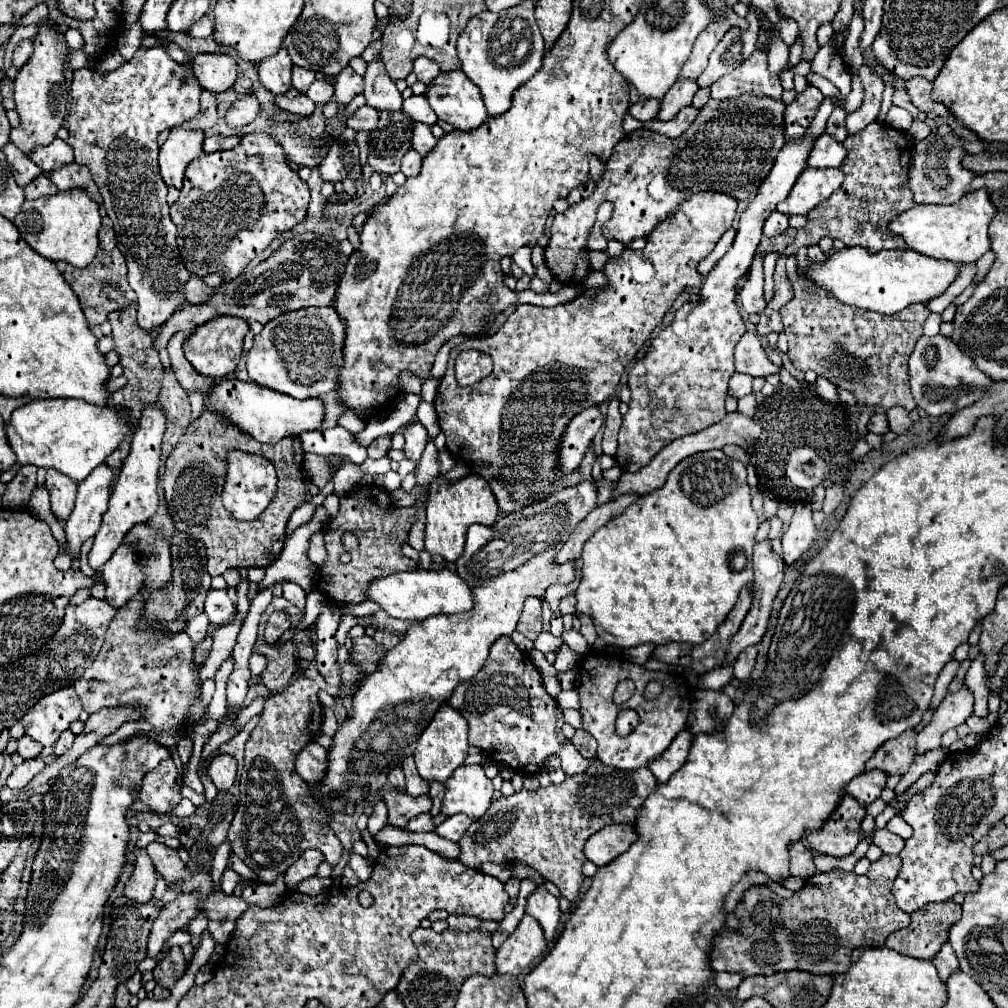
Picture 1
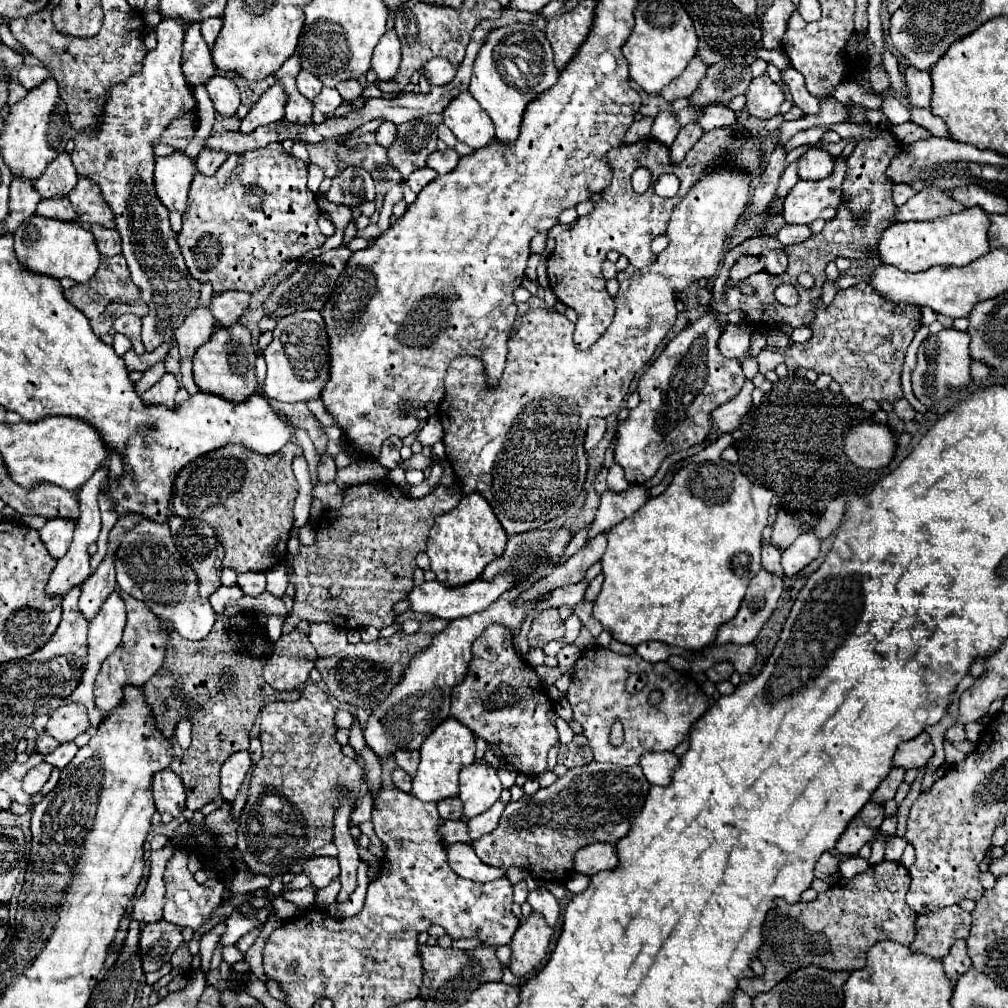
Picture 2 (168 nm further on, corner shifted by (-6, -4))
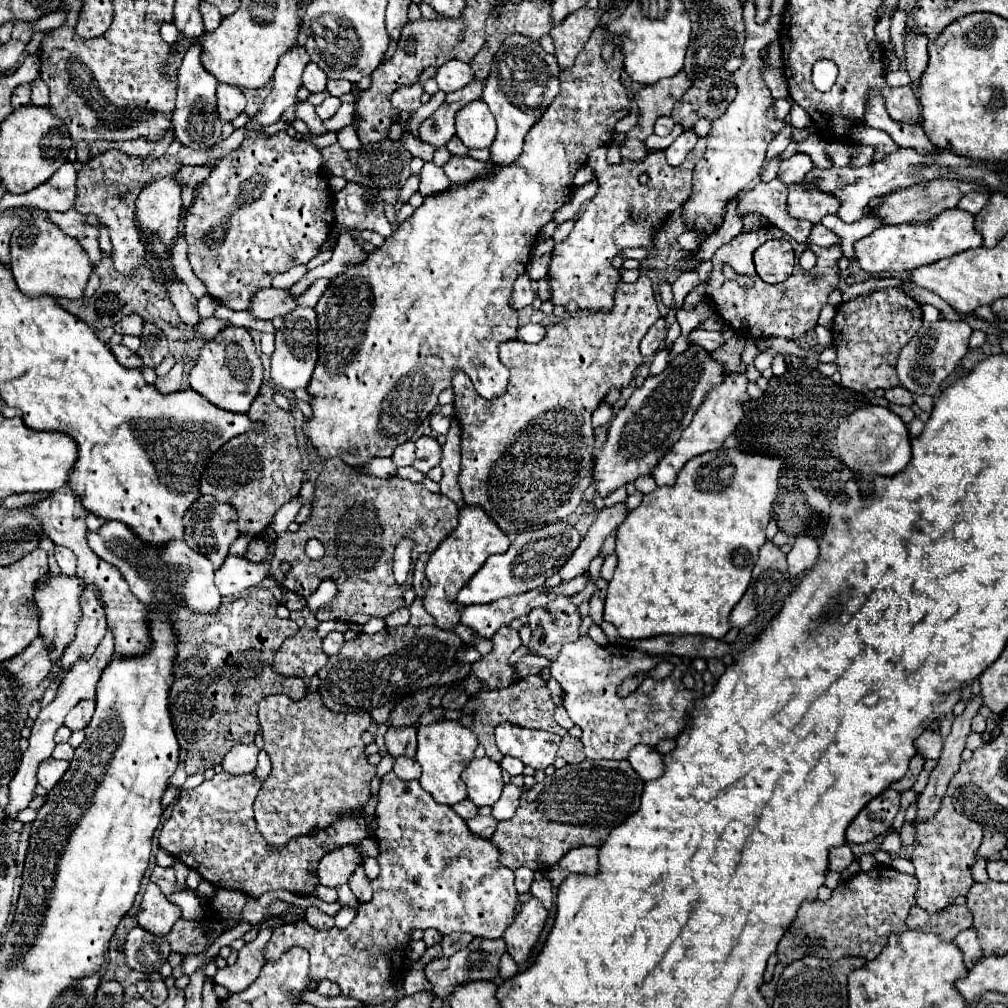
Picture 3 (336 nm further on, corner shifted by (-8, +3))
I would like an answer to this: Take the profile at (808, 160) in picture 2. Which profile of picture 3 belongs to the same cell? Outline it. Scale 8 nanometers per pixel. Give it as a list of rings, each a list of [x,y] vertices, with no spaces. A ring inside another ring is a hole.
[[[796,153],[796,155],[792,155],[790,159],[784,159],[784,161],[782,161],[778,179],[782,179],[786,185],[790,185],[790,183],[800,183],[800,181],[812,171],[812,167],[814,167],[814,165],[812,165],[810,155],[806,155],[806,153]]]

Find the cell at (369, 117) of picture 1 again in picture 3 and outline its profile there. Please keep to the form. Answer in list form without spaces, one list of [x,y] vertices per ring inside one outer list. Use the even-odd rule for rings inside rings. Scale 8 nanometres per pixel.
[[[404,129],[404,133],[402,133],[402,137],[400,137],[400,143],[414,155],[414,157],[420,157],[420,159],[424,159],[424,161],[430,161],[432,159],[432,153],[434,153],[434,149],[432,147],[428,147],[424,141],[420,141],[418,137],[414,137],[412,135],[412,131],[408,131],[408,129]]]

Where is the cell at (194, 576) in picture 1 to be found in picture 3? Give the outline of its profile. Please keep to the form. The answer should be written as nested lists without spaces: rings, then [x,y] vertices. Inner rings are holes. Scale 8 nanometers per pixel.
[[[210,495],[200,497],[184,515],[184,541],[190,549],[196,553],[206,555],[214,569],[220,569],[224,559],[228,557],[228,547],[238,539],[238,527],[236,527],[236,511],[228,507],[226,503],[216,503]]]

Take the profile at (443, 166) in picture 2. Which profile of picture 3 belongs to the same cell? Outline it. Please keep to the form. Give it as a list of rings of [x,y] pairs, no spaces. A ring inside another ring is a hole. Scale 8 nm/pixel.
[[[452,155],[450,161],[448,161],[442,169],[444,169],[444,173],[448,175],[448,179],[450,179],[452,183],[464,185],[464,183],[472,181],[474,177],[480,177],[480,175],[490,173],[490,163],[476,161],[476,159],[468,157],[468,155],[464,155],[464,157]]]

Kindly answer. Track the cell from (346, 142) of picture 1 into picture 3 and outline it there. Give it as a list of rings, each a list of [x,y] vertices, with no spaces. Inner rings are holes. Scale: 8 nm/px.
[[[348,181],[346,187],[334,195],[334,215],[338,223],[338,227],[332,231],[334,239],[338,237],[340,227],[370,229],[384,237],[392,235],[392,225],[384,217],[382,199],[378,195],[378,189],[368,189],[360,183]]]

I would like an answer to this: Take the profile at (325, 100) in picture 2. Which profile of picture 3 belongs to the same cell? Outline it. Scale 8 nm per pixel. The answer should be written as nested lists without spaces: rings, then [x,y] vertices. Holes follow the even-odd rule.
[[[328,95],[328,97],[326,97],[326,99],[316,107],[316,113],[318,113],[320,119],[328,119],[328,117],[336,115],[336,111],[340,109],[340,105],[342,105],[342,101],[340,101],[338,97]]]

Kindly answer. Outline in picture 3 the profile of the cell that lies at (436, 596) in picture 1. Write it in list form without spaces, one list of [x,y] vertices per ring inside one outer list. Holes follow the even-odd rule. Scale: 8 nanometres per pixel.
[[[550,523],[540,529],[522,531],[516,541],[510,545],[506,553],[492,555],[486,559],[482,569],[460,589],[456,603],[460,605],[476,605],[476,603],[490,603],[500,597],[518,595],[534,587],[542,587],[548,577],[552,577],[560,567],[568,561],[574,549],[580,543],[580,533],[570,523]]]

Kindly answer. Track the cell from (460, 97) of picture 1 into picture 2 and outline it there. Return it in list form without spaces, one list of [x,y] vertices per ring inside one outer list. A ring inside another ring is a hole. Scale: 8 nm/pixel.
[[[462,92],[454,98],[442,116],[444,124],[454,132],[454,136],[474,150],[484,148],[494,140],[494,124],[470,92]]]

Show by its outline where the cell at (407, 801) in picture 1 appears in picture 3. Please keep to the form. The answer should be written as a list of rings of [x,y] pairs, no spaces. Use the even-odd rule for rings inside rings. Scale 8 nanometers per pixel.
[[[386,773],[380,781],[380,795],[376,805],[378,831],[376,841],[380,849],[380,875],[372,881],[374,897],[372,901],[360,905],[360,913],[346,929],[314,929],[306,921],[294,921],[280,925],[272,931],[272,937],[264,949],[266,961],[276,961],[286,953],[286,949],[300,945],[310,953],[310,977],[308,989],[316,991],[318,983],[328,979],[340,987],[340,995],[358,999],[364,1005],[380,1005],[390,999],[402,999],[404,983],[398,981],[400,973],[396,967],[404,967],[404,953],[412,943],[410,935],[414,929],[434,927],[442,935],[454,931],[466,931],[474,937],[500,939],[504,929],[516,919],[518,891],[514,887],[514,871],[498,863],[500,851],[490,843],[490,839],[476,837],[468,831],[462,817],[454,813],[450,805],[436,803],[418,781],[402,781],[394,773]]]

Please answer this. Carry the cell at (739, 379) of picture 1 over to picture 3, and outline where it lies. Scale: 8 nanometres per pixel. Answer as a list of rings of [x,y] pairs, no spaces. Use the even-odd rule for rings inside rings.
[[[730,373],[726,375],[724,383],[720,387],[714,387],[710,391],[710,395],[704,399],[704,405],[698,407],[692,423],[684,429],[682,437],[668,449],[668,455],[664,455],[664,459],[660,459],[660,463],[656,465],[656,471],[652,471],[652,477],[656,479],[656,485],[672,485],[676,481],[676,475],[680,471],[680,467],[706,451],[714,451],[714,449],[722,449],[722,443],[728,435],[734,433],[736,425],[742,419],[742,405],[750,399],[746,393],[746,385],[748,385],[748,377],[744,373]]]

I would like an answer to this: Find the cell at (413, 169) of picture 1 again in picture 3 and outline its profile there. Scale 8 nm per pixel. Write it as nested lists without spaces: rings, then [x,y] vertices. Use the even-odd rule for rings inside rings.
[[[432,161],[424,163],[424,167],[420,171],[420,189],[418,189],[422,193],[422,197],[434,195],[434,193],[444,191],[448,187],[450,187],[450,179],[444,175],[442,167],[438,167]]]

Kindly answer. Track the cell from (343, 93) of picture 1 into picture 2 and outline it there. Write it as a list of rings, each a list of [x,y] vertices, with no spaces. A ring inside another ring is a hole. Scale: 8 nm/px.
[[[356,80],[340,82],[340,84],[336,86],[336,90],[340,92],[340,96],[342,96],[344,100],[354,100],[354,98],[358,98],[358,96],[362,94],[362,86],[360,86]]]

